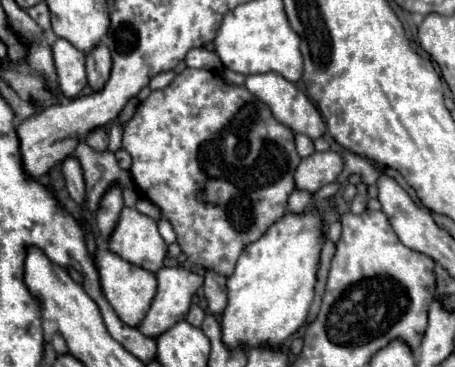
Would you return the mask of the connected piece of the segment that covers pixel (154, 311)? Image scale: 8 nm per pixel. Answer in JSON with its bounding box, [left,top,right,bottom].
[138,268,202,338]

